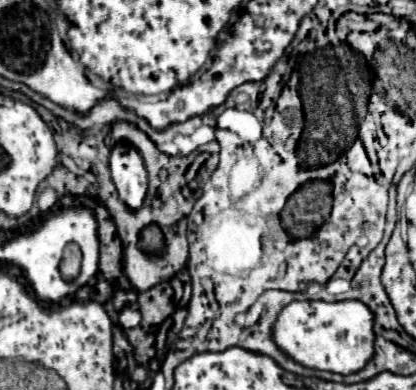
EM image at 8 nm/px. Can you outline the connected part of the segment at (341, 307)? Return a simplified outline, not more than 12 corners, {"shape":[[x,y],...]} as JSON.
{"shape":[[357,300],[285,306],[273,340],[299,364],[351,374],[373,356]]}

